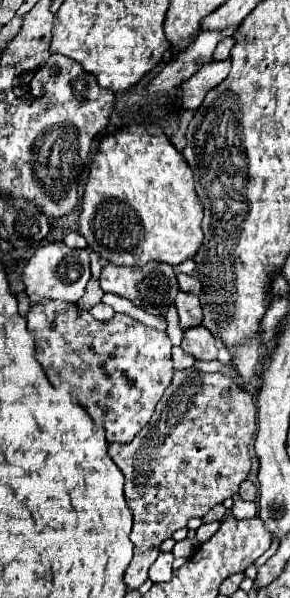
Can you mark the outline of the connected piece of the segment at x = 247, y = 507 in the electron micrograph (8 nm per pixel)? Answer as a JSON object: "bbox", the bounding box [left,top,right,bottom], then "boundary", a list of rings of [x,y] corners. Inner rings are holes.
{"bbox":[231,500,257,520],"boundary":[[[235,500],[235,506],[231,508],[233,518],[237,520],[249,520],[257,516],[257,504],[255,502],[245,502],[245,500]]]}

